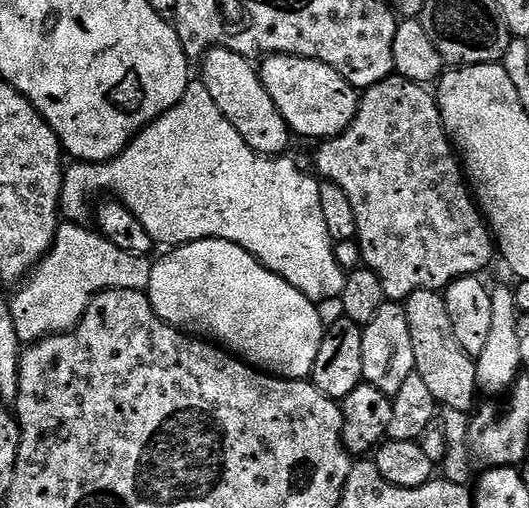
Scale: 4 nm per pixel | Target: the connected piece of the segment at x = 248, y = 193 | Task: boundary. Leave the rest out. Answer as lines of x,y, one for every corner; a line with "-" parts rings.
191,82
183,98
179,98
171,110
142,128
113,160
104,160
98,164
73,162
66,167
61,187
60,215
69,222
84,221
91,212
89,199
104,194
127,206
127,210
131,210
131,214
143,222
143,230
147,230
147,234
151,234
158,245
180,246
196,240
235,242
243,246
243,250
247,250
247,254
254,256
264,268
295,286
295,290
299,290
309,300
317,302
321,321
341,320
344,319
345,311
340,295
347,274
339,262
335,262
334,241
328,234
323,218
320,183
289,159
288,155
260,156
251,150
251,146
239,138
239,130
235,130
219,106
215,106
211,94
207,94
207,86

